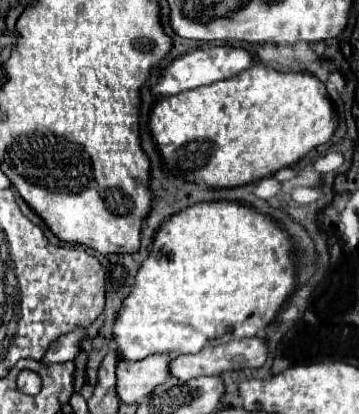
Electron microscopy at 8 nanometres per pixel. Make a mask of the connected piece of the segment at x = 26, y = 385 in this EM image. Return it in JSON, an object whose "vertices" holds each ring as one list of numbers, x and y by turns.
{"vertices":[[22,371,20,379,18,379,18,385,20,385,20,389,24,393,36,395,40,391,40,377,36,373,32,373,32,371]]}

